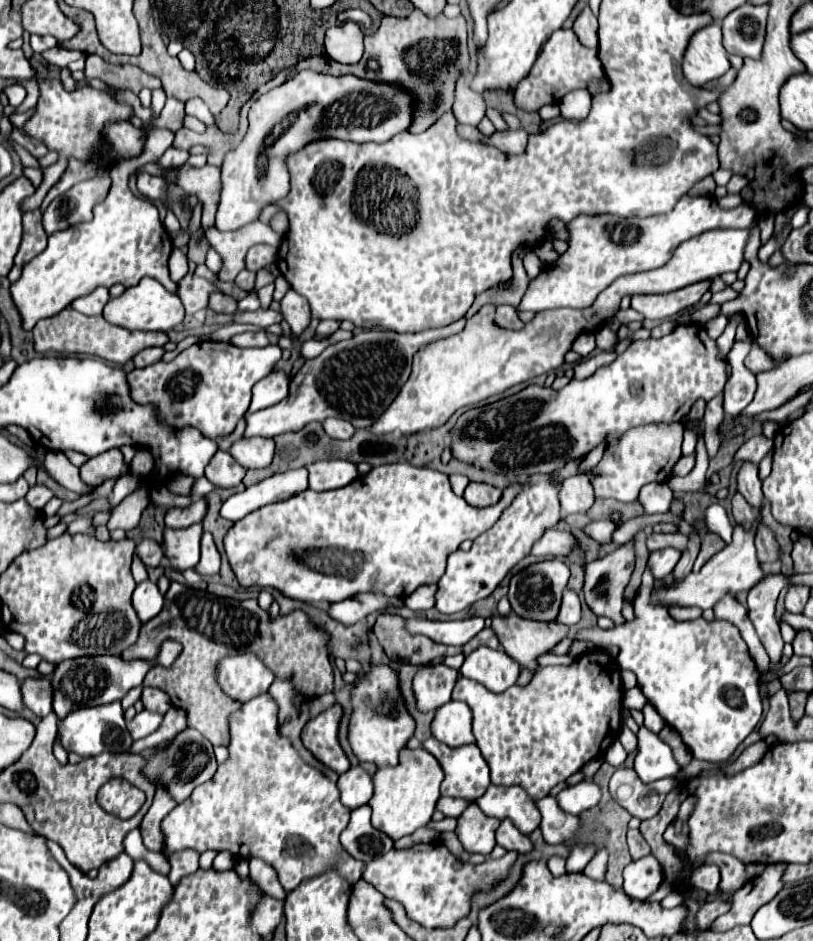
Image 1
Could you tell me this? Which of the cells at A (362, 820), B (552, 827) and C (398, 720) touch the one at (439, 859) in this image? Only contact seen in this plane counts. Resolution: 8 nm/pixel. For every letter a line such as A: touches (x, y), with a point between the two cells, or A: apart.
A: touches (380, 855)
B: apart
C: apart

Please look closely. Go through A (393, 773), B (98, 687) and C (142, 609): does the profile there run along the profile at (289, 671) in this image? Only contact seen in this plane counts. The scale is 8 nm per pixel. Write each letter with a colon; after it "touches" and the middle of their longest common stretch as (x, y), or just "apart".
A: apart
B: touches (156, 655)
C: touches (158, 613)

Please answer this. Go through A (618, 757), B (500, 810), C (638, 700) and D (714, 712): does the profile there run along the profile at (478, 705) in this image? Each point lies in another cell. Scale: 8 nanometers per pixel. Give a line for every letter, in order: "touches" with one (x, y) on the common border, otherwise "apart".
A: touches (608, 747)
B: touches (515, 785)
C: touches (621, 700)
D: touches (618, 664)

